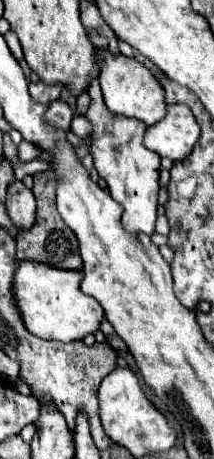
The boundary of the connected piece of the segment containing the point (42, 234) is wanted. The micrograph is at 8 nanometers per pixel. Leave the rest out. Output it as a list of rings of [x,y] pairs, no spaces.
[[[40,172],[34,174],[34,196],[38,202],[38,212],[36,212],[36,222],[28,230],[18,230],[16,242],[18,242],[18,260],[36,260],[54,268],[64,268],[64,270],[82,270],[82,258],[78,252],[78,240],[76,234],[64,224],[64,220],[56,212],[56,202],[54,202],[54,190],[56,190],[56,180],[52,172]]]

